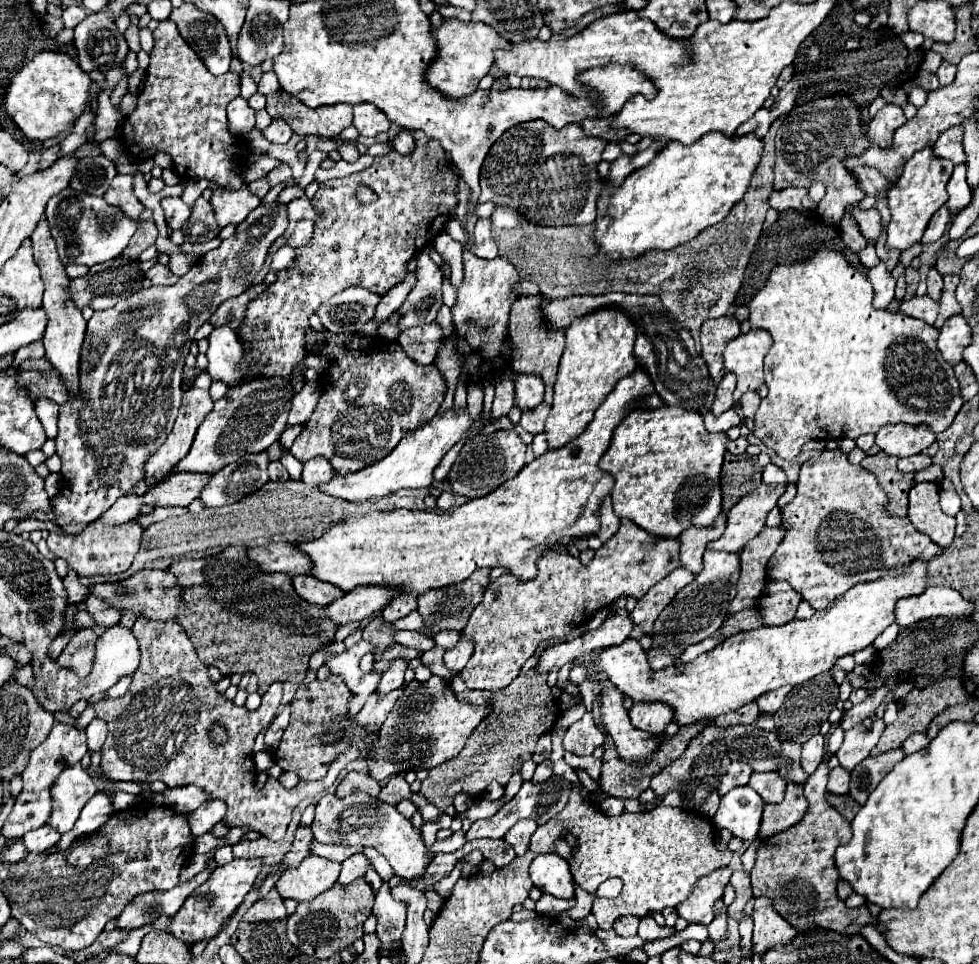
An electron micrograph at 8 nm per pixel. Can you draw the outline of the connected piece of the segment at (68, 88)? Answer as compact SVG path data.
M43 51L13 77L5 95L5 107L27 139L47 141L75 125L91 101L91 83L91 77L69 55Z

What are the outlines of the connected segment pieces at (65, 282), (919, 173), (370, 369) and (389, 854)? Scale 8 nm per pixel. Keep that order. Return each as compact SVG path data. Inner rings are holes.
M45 217L39 219L33 235L33 251L35 251L35 261L41 269L41 277L45 283L45 297L43 297L43 309L49 315L49 323L47 323L47 331L43 337L45 343L45 351L47 351L47 359L51 361L51 365L59 371L59 375L67 381L67 389L69 393L77 393L79 389L79 355L81 355L81 345L85 339L85 329L87 329L87 321L81 315L81 309L75 307L71 293L69 293L69 277L65 273L65 265L61 263L57 251L55 251L55 241L49 233L49 223Z
M925 147L923 151L917 151L905 163L901 179L887 195L887 207L891 211L891 221L887 223L887 247L905 251L921 241L929 219L947 201L945 185L953 173L953 167L955 165L951 161L941 161L941 159L933 157L929 147Z
M309 329L305 335L305 345L311 355L327 359L331 363L331 369L324 377L327 381L325 385L321 385L321 397L313 415L309 417L309 421L305 421L303 431L289 449L291 455L303 463L313 457L325 457L341 475L361 471L365 469L365 465L373 465L389 455L403 439L403 435L433 417L445 399L447 383L439 369L435 365L417 365L405 355L397 341L381 341L379 337L363 337L351 333L335 335L329 331Z
M327 793L317 805L315 821L311 829L313 829L313 837L321 843L375 847L391 863L395 875L399 875L405 881L423 877L427 865L433 861L433 857L439 851L453 851L465 843L459 837L459 833L455 833L447 841L437 841L431 849L427 849L421 831L415 829L413 823L395 809L395 805L387 805L377 797L369 797L367 793L353 793L345 799L337 799L333 793Z

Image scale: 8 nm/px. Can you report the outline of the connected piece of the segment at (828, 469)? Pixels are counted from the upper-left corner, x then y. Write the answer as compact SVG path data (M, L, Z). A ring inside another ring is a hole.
M841 449L823 451L819 457L809 459L801 467L797 497L781 509L783 525L789 525L789 533L785 535L785 541L777 547L775 555L769 559L767 581L791 583L791 587L801 593L801 597L809 601L813 609L821 611L857 583L875 581L891 569L901 569L917 559L929 561L945 551L943 547L935 545L927 535L919 533L909 517L889 515L885 511L887 503L889 499L881 489L877 477L861 465L849 463L847 455Z

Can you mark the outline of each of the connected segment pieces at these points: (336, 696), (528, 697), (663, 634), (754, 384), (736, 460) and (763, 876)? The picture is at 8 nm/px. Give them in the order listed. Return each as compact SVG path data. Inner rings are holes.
M329 675L325 681L303 683L291 701L291 721L283 733L273 759L283 771L293 771L303 781L325 777L333 757L351 745L351 717L347 715L347 701L351 693L339 675Z
M535 667L519 675L501 693L469 691L469 689L467 691L455 689L455 693L459 701L469 701L473 705L493 701L493 713L475 729L475 733L471 733L467 747L461 749L461 753L455 759L449 759L443 765L433 767L429 771L429 777L423 781L421 795L425 795L439 809L453 805L453 797L461 791L469 793L471 797L479 797L491 779L501 781L501 785L507 785L513 773L511 771L513 763L519 759L519 755L525 751L533 753L539 737L551 731L559 717L557 701L553 699L551 687L547 685L547 673L539 673Z
M707 549L703 563L705 563L705 567L697 575L693 585L687 585L685 589L681 589L681 593L677 593L677 599L673 599L669 603L669 607L663 609L661 617L657 619L657 625L651 635L653 647L647 653L653 671L665 669L665 667L677 663L681 649L685 649L693 643L701 643L713 631L717 631L723 625L723 621L727 619L729 603L733 601L733 597L737 593L737 579L739 579L739 567L741 567L739 553Z
M751 329L749 333L729 341L729 345L725 347L725 353L723 353L725 369L737 375L735 401L739 401L743 393L755 391L765 383L763 357L771 349L771 345L773 345L773 339L767 331Z
M725 453L723 469L721 469L721 495L723 495L723 511L727 513L741 497L761 485L763 467L757 463L757 457L747 453L731 455Z
M823 761L817 773L813 773L813 777L809 777L803 785L805 797L809 801L805 817L791 829L759 841L755 865L751 869L753 895L769 897L773 901L773 909L799 933L807 931L809 927L821 927L843 935L857 935L861 927L871 923L877 927L879 933L883 933L885 927L879 925L877 917L873 917L867 907L849 909L837 897L835 887L839 873L833 855L839 845L845 845L851 839L851 825L827 803L827 777L829 769Z

